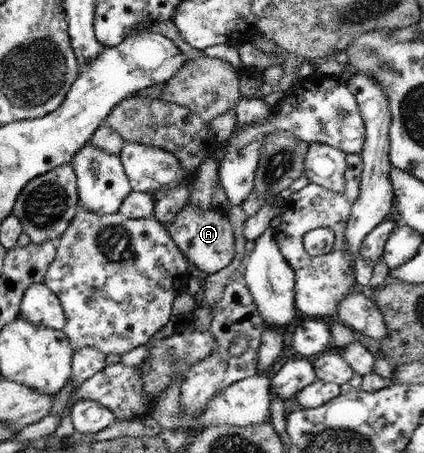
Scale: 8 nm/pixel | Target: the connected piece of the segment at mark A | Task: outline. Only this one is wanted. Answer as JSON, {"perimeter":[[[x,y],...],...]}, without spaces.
{"perimeter":[[[185,204],[173,224],[165,226],[173,242],[177,244],[183,256],[205,274],[212,275],[224,269],[230,270],[237,263],[237,252],[233,227],[227,217],[226,209],[202,211]]]}

